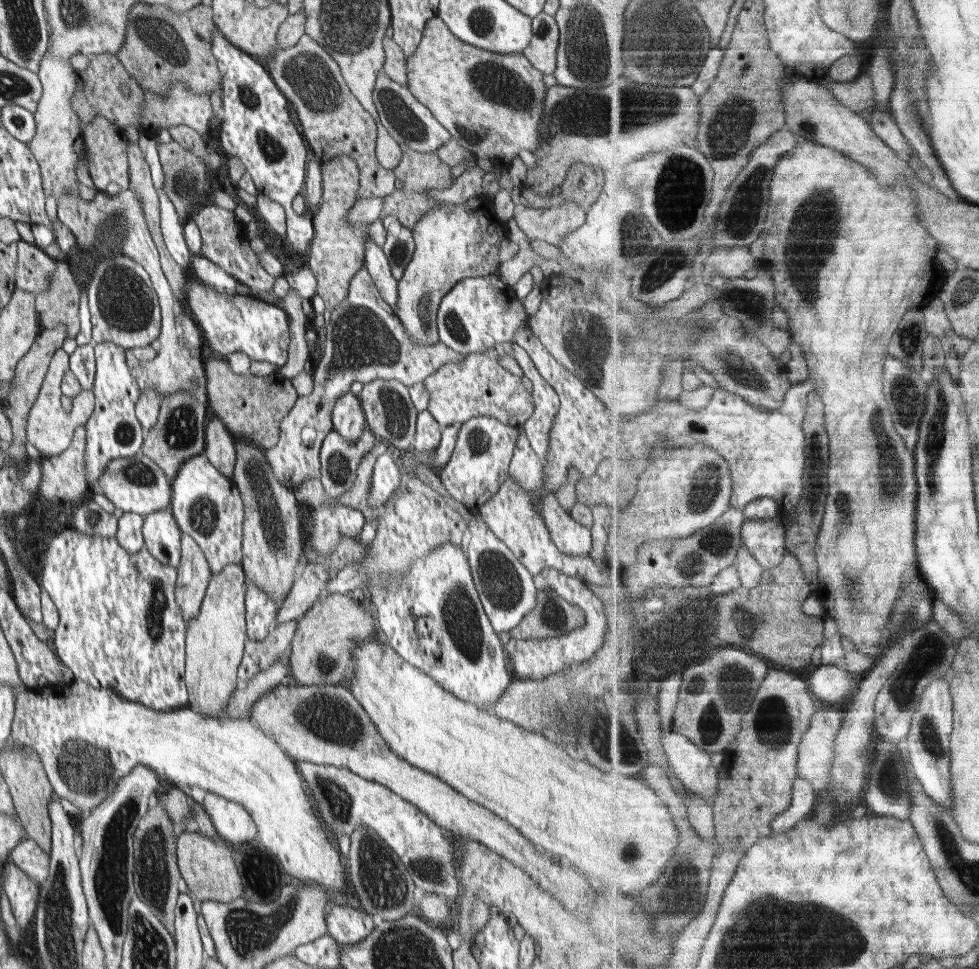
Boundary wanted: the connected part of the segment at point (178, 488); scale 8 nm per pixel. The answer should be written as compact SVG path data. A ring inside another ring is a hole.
M200 454L186 460L170 483L170 511L181 532L189 534L199 544L211 572L220 572L226 565L240 565L245 510L243 498L232 478L224 477L205 454Z

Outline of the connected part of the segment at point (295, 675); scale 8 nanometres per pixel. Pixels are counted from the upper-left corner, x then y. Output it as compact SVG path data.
M328 594L317 601L295 624L296 630L289 649L289 676L287 683L302 686L338 685L351 670L351 652L357 644L378 630L372 611L366 612L360 602L352 599L352 594Z

